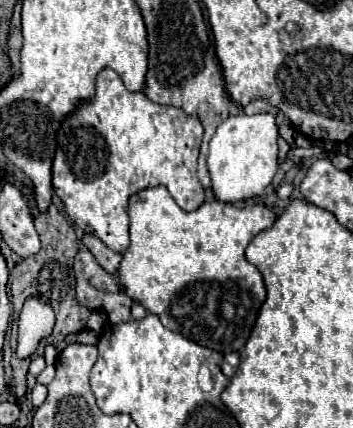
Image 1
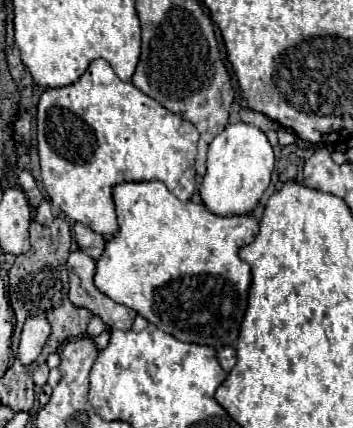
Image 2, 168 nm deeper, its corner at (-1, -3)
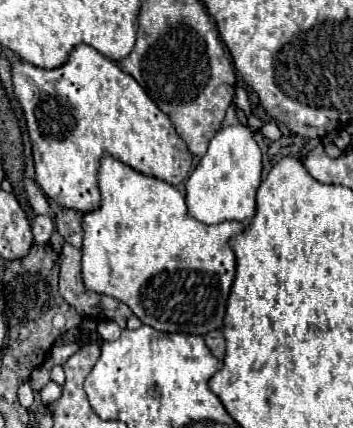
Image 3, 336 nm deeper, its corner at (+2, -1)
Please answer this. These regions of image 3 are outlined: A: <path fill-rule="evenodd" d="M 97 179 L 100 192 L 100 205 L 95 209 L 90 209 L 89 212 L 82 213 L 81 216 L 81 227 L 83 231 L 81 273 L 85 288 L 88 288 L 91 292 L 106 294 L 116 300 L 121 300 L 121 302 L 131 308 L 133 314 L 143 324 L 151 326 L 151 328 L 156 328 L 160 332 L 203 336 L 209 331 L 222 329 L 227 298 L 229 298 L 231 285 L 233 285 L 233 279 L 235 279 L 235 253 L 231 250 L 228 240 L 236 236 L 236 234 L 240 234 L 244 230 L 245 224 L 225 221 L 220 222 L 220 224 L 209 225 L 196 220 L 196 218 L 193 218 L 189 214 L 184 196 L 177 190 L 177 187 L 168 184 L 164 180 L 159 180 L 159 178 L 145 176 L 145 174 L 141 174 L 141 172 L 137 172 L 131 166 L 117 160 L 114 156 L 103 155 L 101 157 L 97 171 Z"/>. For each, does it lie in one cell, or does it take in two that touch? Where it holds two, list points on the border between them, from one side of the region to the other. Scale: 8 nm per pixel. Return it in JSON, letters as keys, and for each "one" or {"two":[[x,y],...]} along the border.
{"A":"one"}

